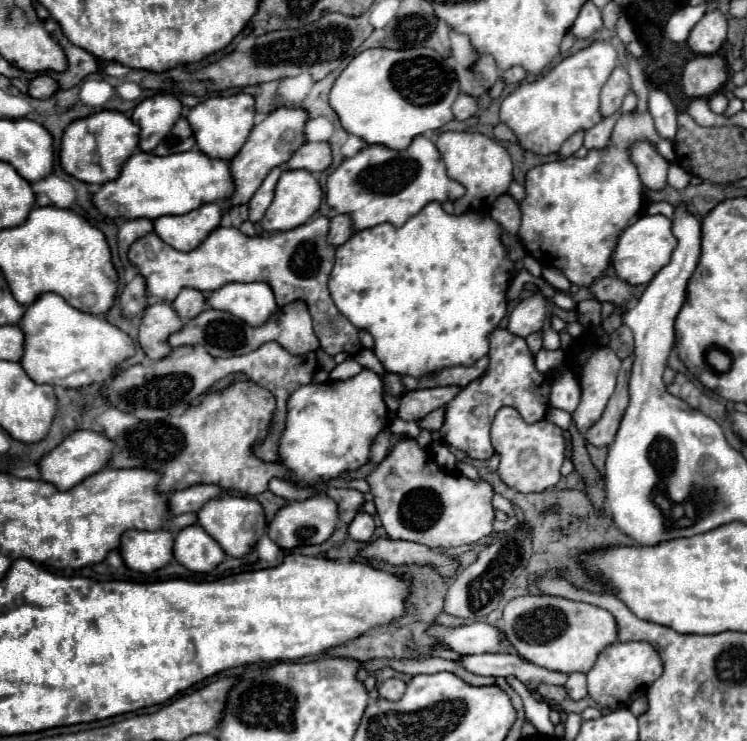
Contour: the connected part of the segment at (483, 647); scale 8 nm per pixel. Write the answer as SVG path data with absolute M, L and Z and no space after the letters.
M476 622L460 628L446 628L440 624L432 624L428 632L430 636L440 638L444 644L448 644L454 652L460 654L500 652L500 644L502 644L502 632L486 622Z

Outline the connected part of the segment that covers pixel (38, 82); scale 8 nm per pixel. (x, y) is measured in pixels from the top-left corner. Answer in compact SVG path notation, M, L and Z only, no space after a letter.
M48 74L36 76L36 78L30 80L30 84L28 84L28 96L32 96L32 98L50 98L56 90L58 90L58 84L56 84L56 80L50 78Z

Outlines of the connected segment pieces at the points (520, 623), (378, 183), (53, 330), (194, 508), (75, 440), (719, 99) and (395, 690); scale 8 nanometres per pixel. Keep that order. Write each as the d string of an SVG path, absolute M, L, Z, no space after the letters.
M558 596L514 598L504 608L502 630L522 658L564 674L588 672L596 664L598 654L618 642L618 626L608 610Z
M416 136L406 150L392 150L382 144L374 144L344 160L336 172L328 178L326 200L340 214L350 214L354 230L372 228L382 222L402 226L410 216L416 216L428 202L458 200L464 196L462 184L450 180L444 160L436 144L426 136Z
M42 294L32 306L28 306L20 320L20 328L26 336L20 364L36 384L76 390L86 388L94 382L112 378L118 364L136 352L134 340L126 332L112 326L104 318L76 310L58 294Z
M196 484L190 486L186 490L174 492L168 496L168 504L172 514L184 514L184 512L198 512L206 502L214 500L214 498L222 498L224 496L224 488L218 484Z
M78 430L40 460L40 478L56 484L58 490L70 490L78 486L82 480L86 480L86 476L100 472L106 466L106 460L110 460L112 450L114 442L104 434L94 430Z
M718 92L718 94L714 94L714 96L708 98L708 106L710 106L716 114L724 114L724 110L726 110L726 106L728 106L728 100L726 100L726 96L724 96L722 92Z
M392 678L392 680L386 680L382 686L380 686L380 698L384 698L384 700L400 700L402 698L402 694L404 694L404 690L406 690L406 684L402 682L402 680L398 680L398 678Z

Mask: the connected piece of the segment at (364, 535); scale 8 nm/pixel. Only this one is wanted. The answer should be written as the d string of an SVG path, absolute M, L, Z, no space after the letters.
M358 512L356 518L354 518L352 524L350 524L348 534L350 534L352 540L370 542L370 538L372 538L372 534L374 534L374 528L376 528L374 518L372 518L370 514L366 514L366 512Z

